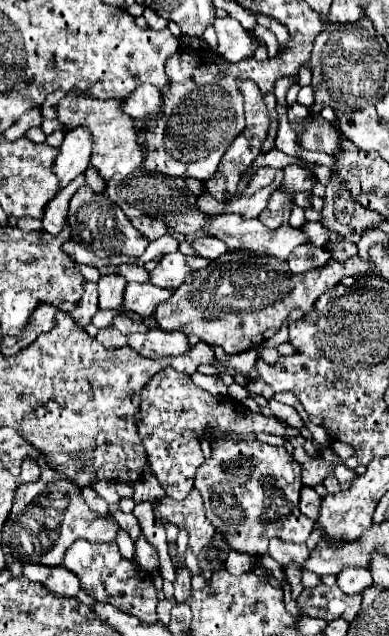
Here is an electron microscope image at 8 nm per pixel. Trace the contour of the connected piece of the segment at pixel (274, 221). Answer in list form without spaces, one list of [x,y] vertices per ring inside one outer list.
[[[278,190],[278,192],[274,192],[274,194],[270,196],[268,208],[260,214],[260,222],[262,222],[266,228],[274,230],[274,228],[278,228],[280,224],[288,222],[290,210],[292,210],[292,196],[286,196],[286,194],[282,194],[282,190]]]

